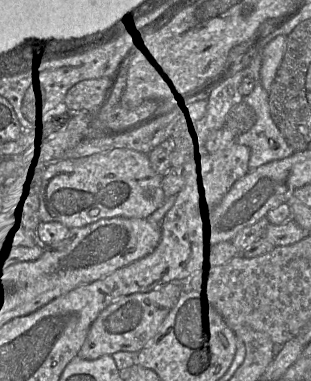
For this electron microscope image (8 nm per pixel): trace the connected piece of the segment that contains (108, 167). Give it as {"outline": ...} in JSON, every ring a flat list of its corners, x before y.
{"outline":[[114,149,111,152,79,158,74,162,71,160,65,159,49,167,49,186,43,211,44,223,58,222,71,229,80,229,102,219,115,217,147,219,167,198,162,187,163,176,152,168,145,153,132,149]]}

